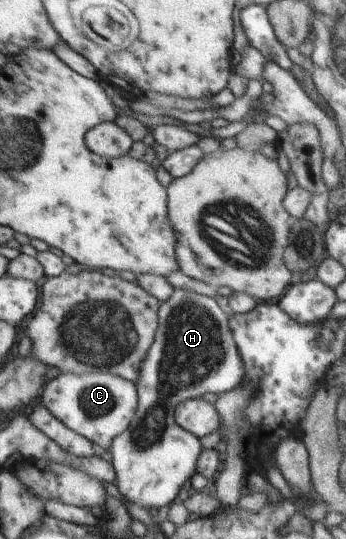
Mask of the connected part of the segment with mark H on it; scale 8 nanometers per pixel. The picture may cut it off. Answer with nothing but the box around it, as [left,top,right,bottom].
[110,287,245,510]

